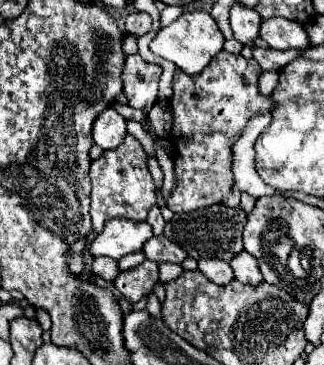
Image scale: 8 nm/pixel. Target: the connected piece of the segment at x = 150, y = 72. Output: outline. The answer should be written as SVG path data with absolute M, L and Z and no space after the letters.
M129 55L123 65L123 93L133 109L149 113L157 101L157 85L161 77L161 65L141 59L141 55Z

